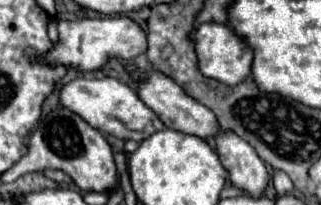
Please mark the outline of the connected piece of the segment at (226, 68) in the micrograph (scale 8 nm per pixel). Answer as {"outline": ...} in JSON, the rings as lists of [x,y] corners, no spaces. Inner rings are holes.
{"outline":[[[201,24],[193,34],[193,42],[195,42],[195,52],[197,52],[197,62],[199,62],[197,66],[199,66],[199,72],[203,76],[233,86],[251,74],[253,52],[229,26],[225,26],[225,24]]]}

